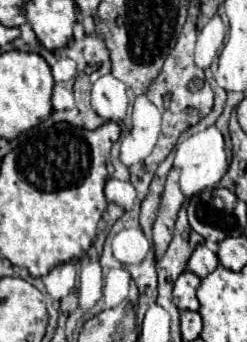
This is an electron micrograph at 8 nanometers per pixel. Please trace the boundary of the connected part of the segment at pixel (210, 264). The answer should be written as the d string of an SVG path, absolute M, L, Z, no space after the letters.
M204 243L198 245L188 261L188 269L192 273L196 273L198 277L206 277L210 271L214 271L218 267L218 257L214 251L210 251Z

